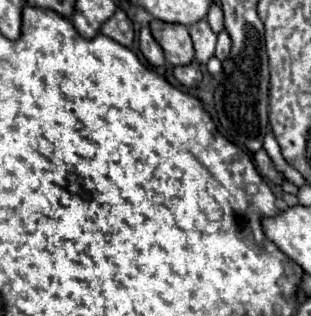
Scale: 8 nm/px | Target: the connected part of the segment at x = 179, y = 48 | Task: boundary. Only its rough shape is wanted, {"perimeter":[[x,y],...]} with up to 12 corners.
{"perimeter":[[152,20],[152,36],[166,62],[194,60],[186,26]]}

